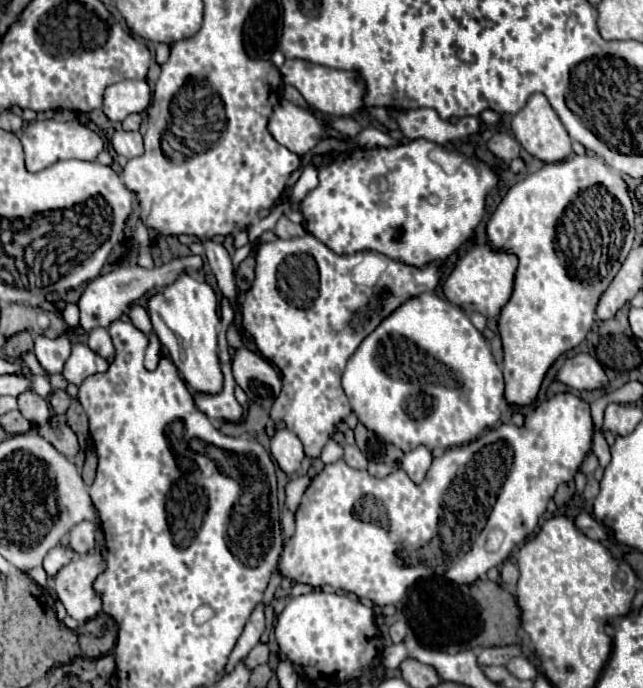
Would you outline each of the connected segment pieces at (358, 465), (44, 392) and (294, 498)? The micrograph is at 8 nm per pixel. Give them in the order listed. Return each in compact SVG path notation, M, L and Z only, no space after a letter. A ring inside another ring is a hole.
M345 445L345 455L343 455L343 459L345 459L347 465L351 465L353 469L367 469L367 457L359 451L359 447Z
M35 375L35 377L33 377L33 391L35 391L37 395L41 395L41 397L49 397L51 391L53 391L53 387L51 387L51 383L49 383L47 377Z
M305 475L292 479L287 484L285 488L286 504L288 509L291 509L292 512L296 512L301 502L302 495L310 485L310 482L311 479Z

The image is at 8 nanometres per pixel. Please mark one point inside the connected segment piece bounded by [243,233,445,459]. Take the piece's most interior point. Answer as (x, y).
(309, 339)

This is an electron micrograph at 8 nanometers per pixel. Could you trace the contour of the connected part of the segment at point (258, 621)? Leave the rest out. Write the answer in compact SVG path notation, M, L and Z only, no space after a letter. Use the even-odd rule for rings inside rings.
M259 603L253 609L253 613L251 613L251 617L249 617L249 621L247 621L243 633L241 633L241 637L237 639L237 645L235 645L235 649L229 655L229 663L227 663L225 671L231 671L259 643L259 637L261 637L263 631L265 631L265 605Z

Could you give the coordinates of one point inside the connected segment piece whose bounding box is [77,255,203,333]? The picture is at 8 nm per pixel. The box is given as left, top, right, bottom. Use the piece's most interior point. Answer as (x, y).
(105, 299)

